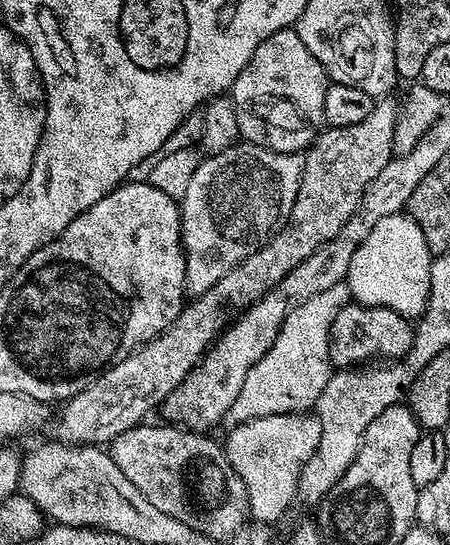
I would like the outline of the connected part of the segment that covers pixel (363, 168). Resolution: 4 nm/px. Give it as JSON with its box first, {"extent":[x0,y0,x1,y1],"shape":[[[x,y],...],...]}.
{"extent":[52,95,399,446],"shape":[[[387,95],[385,97],[377,98],[372,107],[372,112],[366,116],[361,123],[355,123],[352,127],[340,127],[339,129],[327,128],[325,131],[319,132],[318,136],[314,138],[314,144],[309,149],[305,150],[304,156],[306,162],[304,163],[304,171],[302,172],[302,178],[300,179],[300,191],[296,191],[296,203],[292,203],[292,211],[288,215],[288,219],[282,226],[280,226],[277,233],[270,238],[266,244],[261,245],[252,255],[248,255],[242,260],[239,265],[228,271],[228,275],[224,275],[224,279],[220,279],[212,286],[208,291],[197,294],[189,303],[183,304],[180,315],[176,315],[176,319],[168,326],[168,328],[160,334],[159,337],[154,337],[146,345],[140,346],[135,353],[128,355],[128,359],[124,359],[120,363],[116,363],[108,371],[104,371],[96,378],[92,384],[88,387],[84,387],[84,391],[80,391],[74,397],[71,397],[69,401],[65,402],[61,406],[62,414],[57,414],[56,420],[53,422],[52,430],[54,429],[55,435],[53,435],[59,442],[66,442],[68,445],[95,445],[105,446],[107,443],[112,442],[124,431],[128,431],[132,427],[143,424],[147,420],[146,417],[150,412],[157,410],[161,406],[162,402],[166,400],[166,397],[176,391],[176,387],[180,387],[180,383],[190,374],[198,365],[198,362],[202,360],[207,349],[214,344],[216,336],[219,334],[220,328],[223,326],[222,317],[218,312],[221,311],[225,305],[238,305],[237,307],[249,307],[254,304],[255,301],[259,301],[269,289],[275,289],[283,279],[287,277],[294,268],[300,263],[304,263],[304,259],[308,259],[308,255],[312,255],[320,247],[324,247],[324,243],[328,243],[332,239],[336,239],[336,235],[340,235],[340,227],[344,227],[344,223],[348,223],[348,219],[358,209],[358,204],[362,202],[362,196],[366,188],[372,183],[372,179],[376,179],[376,175],[380,175],[380,171],[384,171],[384,167],[395,156],[394,144],[392,143],[392,131],[396,129],[396,115],[398,114],[399,102],[393,101],[393,96]]]}

